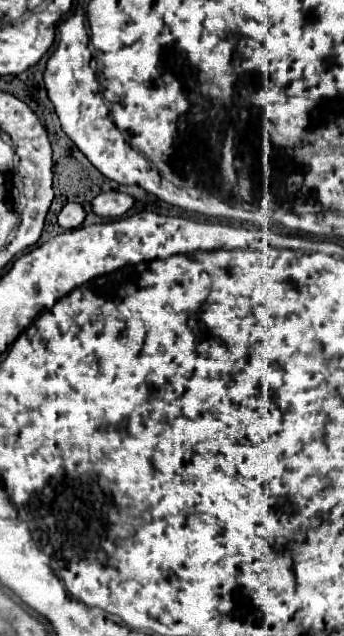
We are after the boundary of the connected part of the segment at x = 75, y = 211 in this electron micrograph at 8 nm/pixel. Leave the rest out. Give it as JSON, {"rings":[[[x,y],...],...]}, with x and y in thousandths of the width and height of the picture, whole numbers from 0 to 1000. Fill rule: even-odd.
{"rings":[[[201,319],[177,329],[172,341],[166,341],[166,351],[183,357],[183,360],[224,360],[235,354],[235,347],[247,344],[247,332],[230,319]]]}

